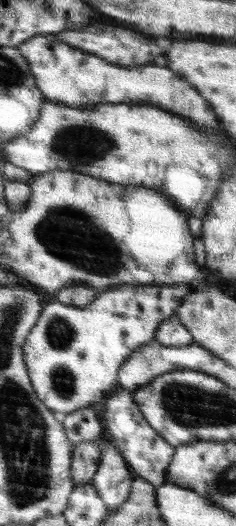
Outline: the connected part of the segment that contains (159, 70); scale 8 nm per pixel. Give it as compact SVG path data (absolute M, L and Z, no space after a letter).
M50 34L33 36L17 48L27 59L36 85L49 101L74 108L86 108L96 104L150 102L172 113L174 111L184 113L184 117L192 117L192 122L200 121L200 125L204 125L206 131L210 129L208 132L214 136L218 132L216 131L218 119L212 111L212 105L206 99L202 99L198 91L182 75L176 74L174 77L174 71L166 69L166 65L144 65L144 67L116 65L70 44L57 41Z

